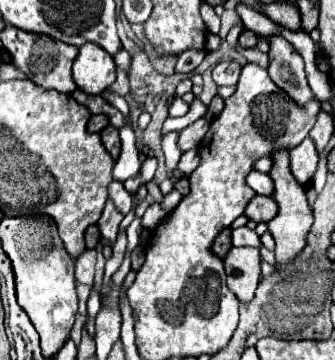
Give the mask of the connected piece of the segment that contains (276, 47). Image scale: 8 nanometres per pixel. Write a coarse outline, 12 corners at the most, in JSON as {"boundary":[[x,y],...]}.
{"boundary":[[281,34],[269,36],[271,80],[295,102],[313,98],[303,58]]}

